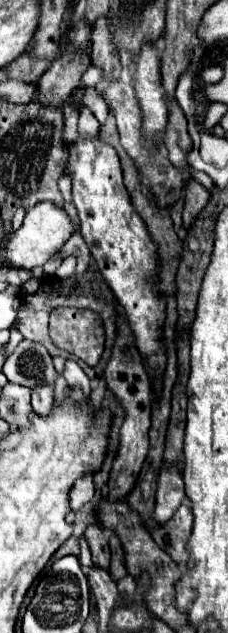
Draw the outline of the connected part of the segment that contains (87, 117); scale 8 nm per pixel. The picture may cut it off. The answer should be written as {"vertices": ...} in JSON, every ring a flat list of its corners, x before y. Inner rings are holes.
{"vertices":[[84,107,82,113,80,113,80,121,78,121,78,133,80,135,90,135,92,139,96,139,98,131,100,131,100,123,92,115,92,111]]}

